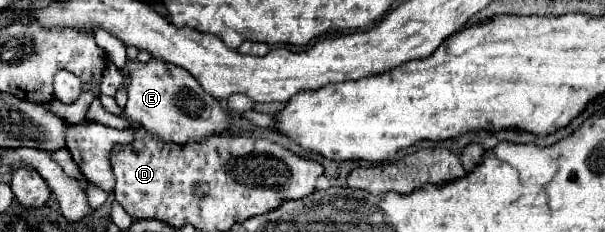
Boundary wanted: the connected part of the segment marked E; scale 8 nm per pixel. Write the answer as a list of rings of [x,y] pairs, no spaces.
[[[126,59],[126,65],[118,69],[114,63],[106,63],[102,69],[102,77],[98,83],[98,93],[96,91],[84,91],[74,103],[58,103],[58,99],[53,99],[50,103],[44,103],[48,111],[54,115],[62,117],[68,123],[78,123],[86,119],[86,111],[92,101],[98,95],[116,95],[120,87],[126,87],[128,103],[124,107],[124,115],[136,123],[140,123],[146,131],[158,135],[164,141],[174,141],[174,143],[186,143],[186,141],[200,141],[212,133],[228,129],[230,123],[230,113],[222,109],[222,105],[210,97],[196,79],[188,71],[182,71],[182,67],[170,67],[170,63],[162,63],[162,59],[150,59],[148,63],[132,61]]]

